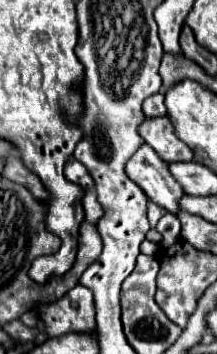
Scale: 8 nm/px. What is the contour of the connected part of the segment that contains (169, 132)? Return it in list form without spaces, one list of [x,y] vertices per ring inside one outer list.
[[[168,116],[146,118],[142,126],[138,128],[138,132],[164,162],[186,162],[186,160],[190,162],[192,160],[190,146],[186,146],[174,134],[174,126]]]

